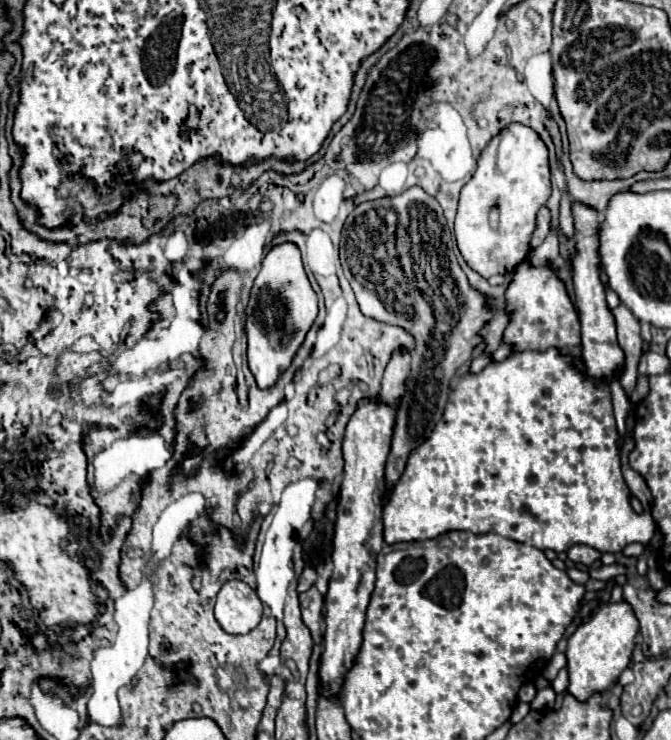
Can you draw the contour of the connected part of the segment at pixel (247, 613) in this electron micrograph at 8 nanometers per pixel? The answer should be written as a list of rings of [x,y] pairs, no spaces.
[[[237,579],[223,583],[215,603],[215,617],[223,631],[249,633],[259,625],[261,613],[263,603],[247,583]]]

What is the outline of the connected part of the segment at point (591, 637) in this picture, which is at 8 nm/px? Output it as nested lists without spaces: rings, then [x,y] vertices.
[[[627,601],[599,603],[591,609],[591,619],[581,623],[567,639],[567,667],[569,667],[569,693],[579,701],[587,701],[597,691],[607,691],[631,663],[639,621],[631,613]]]

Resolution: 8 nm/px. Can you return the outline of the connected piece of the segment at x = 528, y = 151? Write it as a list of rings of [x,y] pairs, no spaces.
[[[509,123],[503,127],[483,149],[477,159],[477,171],[463,185],[459,197],[459,209],[455,215],[457,245],[471,269],[489,279],[491,275],[511,273],[531,251],[529,239],[535,229],[535,215],[547,203],[551,195],[551,171],[549,171],[549,149],[533,131],[523,123]]]

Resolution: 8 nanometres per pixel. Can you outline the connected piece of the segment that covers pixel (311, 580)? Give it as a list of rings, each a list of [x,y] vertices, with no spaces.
[[[305,567],[305,571],[303,571],[303,573],[301,573],[301,577],[299,577],[299,585],[297,585],[297,591],[299,591],[299,593],[303,593],[303,591],[311,589],[311,587],[315,585],[315,579],[317,579],[315,571],[313,571],[311,567]]]

